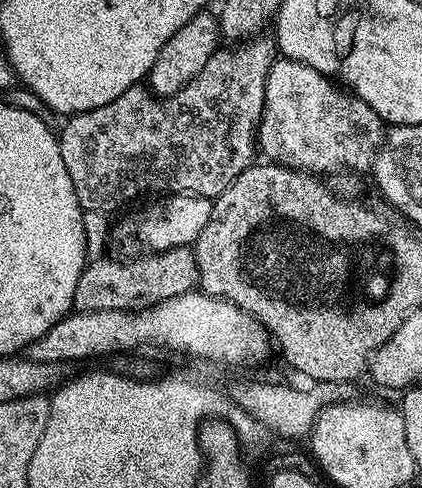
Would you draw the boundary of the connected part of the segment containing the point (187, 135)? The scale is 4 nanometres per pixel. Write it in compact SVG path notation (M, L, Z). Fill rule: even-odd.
M270 33L231 47L234 47L231 51L214 51L197 77L175 95L161 99L145 86L135 85L108 101L108 105L81 111L61 124L60 157L64 157L64 169L72 177L72 189L76 189L83 212L110 213L113 207L122 207L141 195L150 194L158 197L163 193L185 193L213 201L255 162L258 123L262 120L262 106L266 104L266 78L280 52L275 36Z

